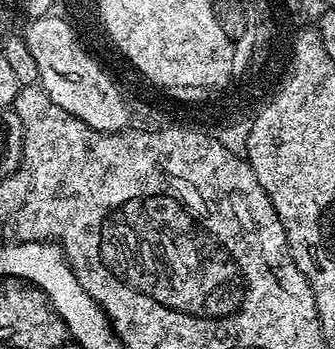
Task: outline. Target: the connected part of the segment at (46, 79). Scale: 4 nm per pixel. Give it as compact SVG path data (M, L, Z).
M34 17L22 30L26 47L38 62L40 72L39 86L46 90L50 99L62 107L62 111L70 111L82 123L86 123L94 131L103 133L122 133L129 128L128 105L120 94L120 89L100 70L100 65L80 46L72 25L64 17Z

